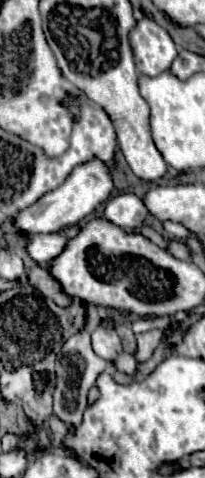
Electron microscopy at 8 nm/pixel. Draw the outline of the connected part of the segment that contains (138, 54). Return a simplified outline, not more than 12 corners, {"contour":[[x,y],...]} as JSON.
{"contour":[[148,17],[132,29],[138,73],[168,71],[176,57],[170,33]]}

